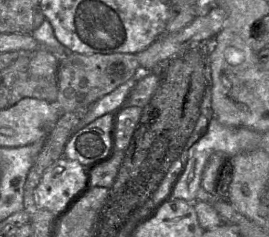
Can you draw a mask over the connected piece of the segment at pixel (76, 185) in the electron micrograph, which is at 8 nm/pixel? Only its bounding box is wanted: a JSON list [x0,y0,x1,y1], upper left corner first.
[35,157,89,215]

